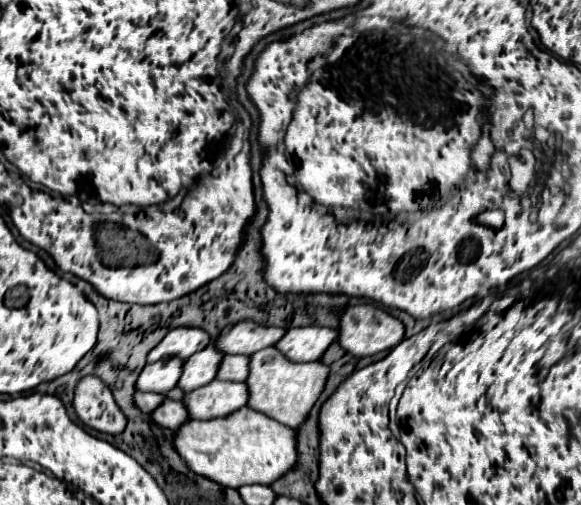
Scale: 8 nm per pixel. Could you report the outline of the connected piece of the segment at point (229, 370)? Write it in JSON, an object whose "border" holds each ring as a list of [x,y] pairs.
{"border":[[[226,355],[222,365],[220,365],[220,371],[218,371],[218,377],[220,381],[246,381],[248,379],[248,369],[250,369],[250,357],[244,357],[244,355]]]}

